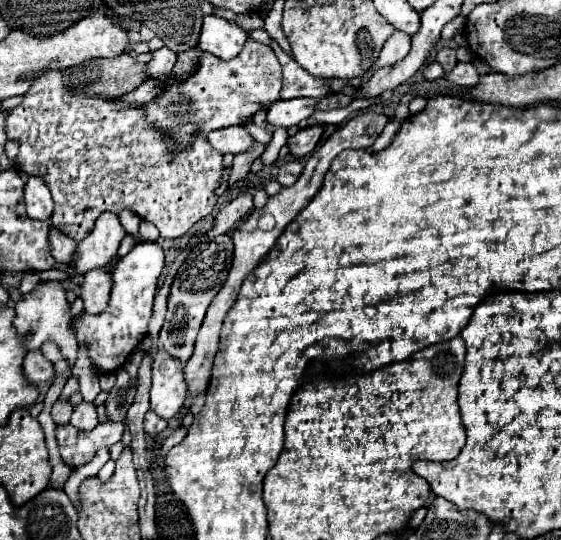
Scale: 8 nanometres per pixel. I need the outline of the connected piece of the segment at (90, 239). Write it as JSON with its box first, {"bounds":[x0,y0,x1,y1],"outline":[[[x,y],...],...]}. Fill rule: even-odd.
{"bounds":[73,213,125,275],"outline":[[[103,213],[95,229],[77,245],[73,265],[79,275],[95,269],[105,267],[117,257],[117,249],[125,237],[125,229],[121,227],[115,213]]]}

